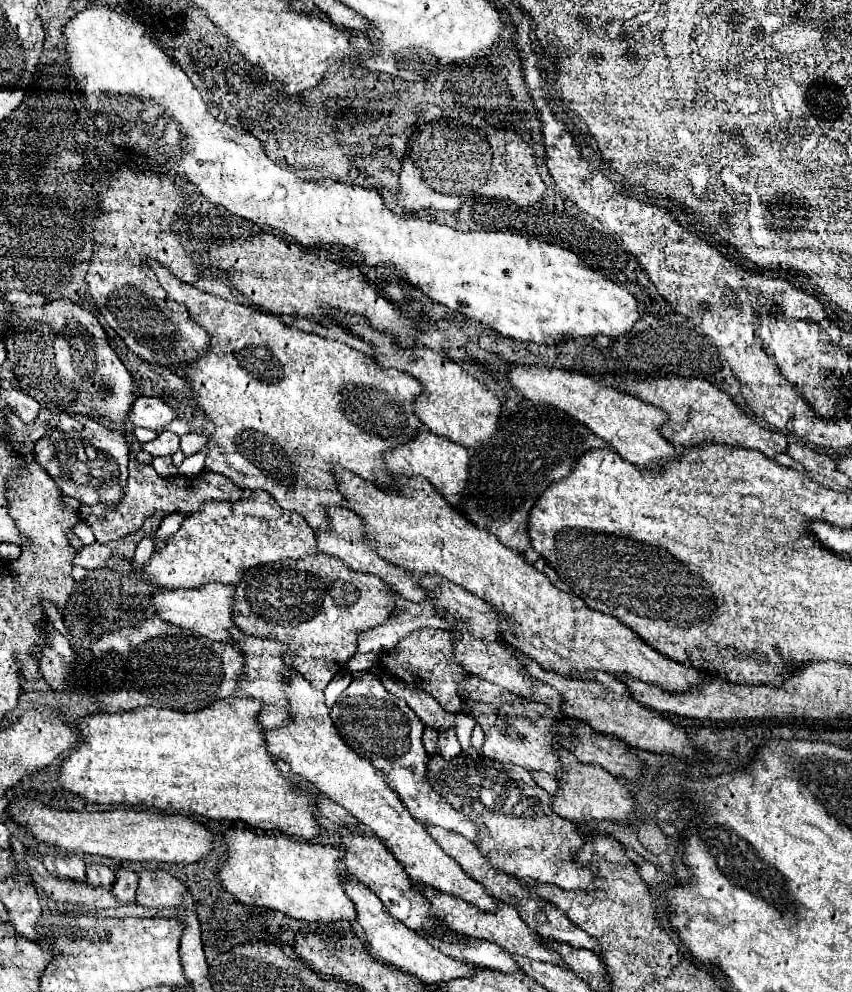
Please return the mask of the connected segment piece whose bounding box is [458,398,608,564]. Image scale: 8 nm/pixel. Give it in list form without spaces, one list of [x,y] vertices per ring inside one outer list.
[[[518,400],[518,402],[504,402],[502,412],[498,416],[498,428],[494,438],[484,442],[482,448],[478,450],[468,450],[470,452],[470,474],[468,474],[468,484],[464,488],[462,502],[458,504],[458,510],[478,528],[492,532],[504,546],[510,550],[518,552],[524,556],[528,564],[534,564],[540,554],[532,548],[526,526],[528,526],[528,512],[532,504],[536,502],[536,496],[548,488],[548,484],[560,480],[562,476],[568,476],[572,470],[574,460],[592,450],[592,448],[604,448],[604,440],[588,432],[584,424],[578,420],[572,420],[572,416],[564,416],[564,412],[556,412],[556,408],[548,408],[548,404],[532,404],[530,400]]]

